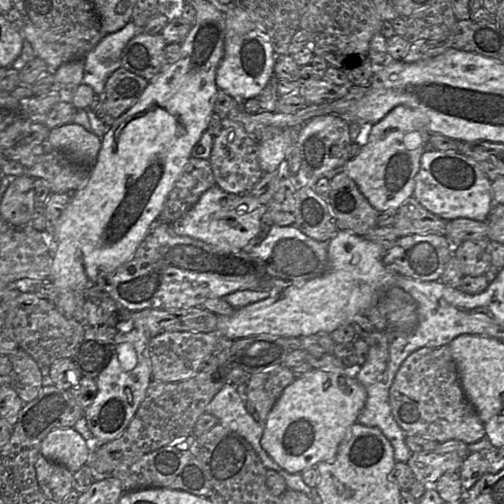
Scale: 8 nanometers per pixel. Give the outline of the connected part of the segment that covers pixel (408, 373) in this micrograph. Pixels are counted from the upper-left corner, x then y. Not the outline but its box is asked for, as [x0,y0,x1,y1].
[389,345,486,444]

